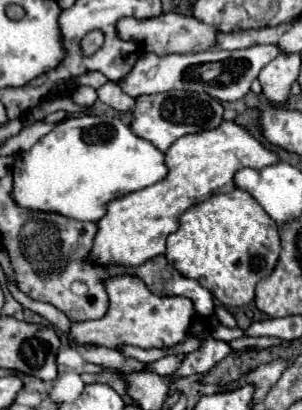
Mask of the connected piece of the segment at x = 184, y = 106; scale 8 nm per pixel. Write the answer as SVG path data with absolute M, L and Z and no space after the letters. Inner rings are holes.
M170 90L160 94L148 94L136 98L136 106L132 112L132 124L136 136L150 140L156 148L166 152L178 138L202 130L216 128L222 122L222 104L208 96L206 92L190 92L190 90Z

